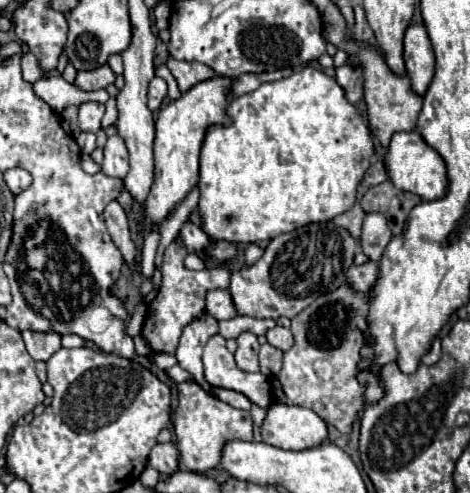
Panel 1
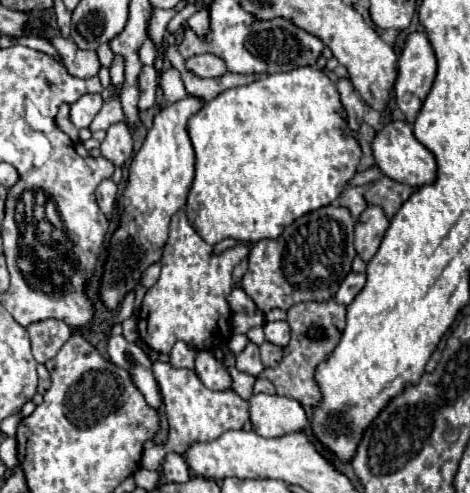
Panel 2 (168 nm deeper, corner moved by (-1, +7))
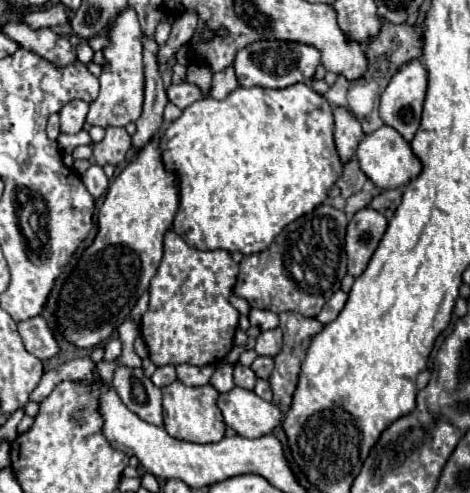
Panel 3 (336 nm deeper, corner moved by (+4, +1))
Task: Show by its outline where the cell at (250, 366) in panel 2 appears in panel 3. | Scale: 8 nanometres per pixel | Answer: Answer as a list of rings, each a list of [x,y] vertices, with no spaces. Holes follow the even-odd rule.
[[[235,364],[233,370],[235,370],[235,372],[233,372],[235,384],[241,386],[241,388],[247,388],[247,390],[253,390],[253,386],[255,386],[255,382],[257,382],[257,376],[253,374],[253,370],[247,368],[247,366],[241,366],[241,364]]]

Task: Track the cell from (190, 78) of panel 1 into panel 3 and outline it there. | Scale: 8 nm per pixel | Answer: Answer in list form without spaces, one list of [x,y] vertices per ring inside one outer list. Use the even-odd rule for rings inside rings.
[[[233,66],[213,74],[213,84],[211,84],[211,96],[213,98],[225,98],[229,92],[237,90],[239,88],[239,82],[237,82],[237,76],[235,76],[235,70]]]

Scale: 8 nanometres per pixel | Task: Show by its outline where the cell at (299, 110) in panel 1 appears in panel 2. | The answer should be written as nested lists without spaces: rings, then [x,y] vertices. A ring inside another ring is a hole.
[[[312,66],[284,74],[264,74],[246,86],[222,92],[190,118],[188,132],[196,152],[196,178],[188,194],[186,212],[208,244],[216,244],[222,238],[252,244],[264,238],[278,238],[296,218],[330,206],[356,174],[362,156],[360,142],[344,120],[336,84],[320,68]]]

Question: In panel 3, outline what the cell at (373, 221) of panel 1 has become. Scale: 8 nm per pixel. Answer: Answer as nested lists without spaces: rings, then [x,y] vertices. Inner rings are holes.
[[[363,208],[355,212],[355,216],[347,226],[347,236],[345,236],[347,274],[357,278],[367,268],[385,230],[387,230],[387,218],[377,210]]]

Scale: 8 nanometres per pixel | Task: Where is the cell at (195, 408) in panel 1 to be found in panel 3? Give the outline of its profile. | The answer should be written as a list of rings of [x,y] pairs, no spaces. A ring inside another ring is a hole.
[[[173,382],[171,386],[165,386],[161,390],[163,394],[163,420],[165,420],[165,430],[179,440],[185,442],[199,442],[199,444],[209,444],[209,442],[219,442],[225,436],[225,422],[221,418],[221,412],[217,410],[217,390],[211,384],[205,386],[185,386],[181,382]]]

